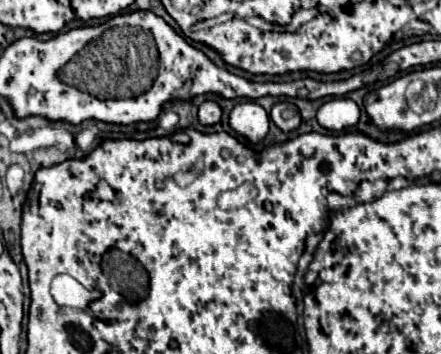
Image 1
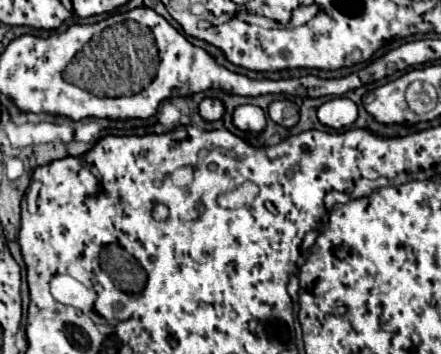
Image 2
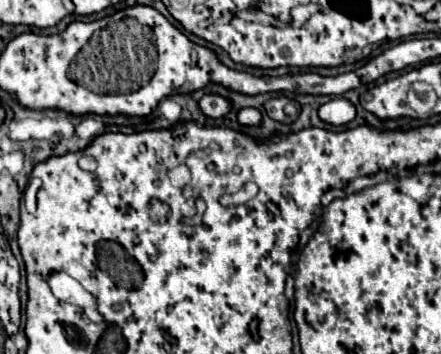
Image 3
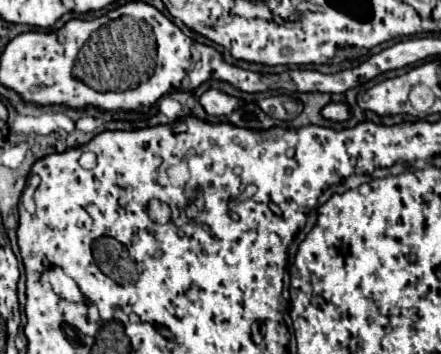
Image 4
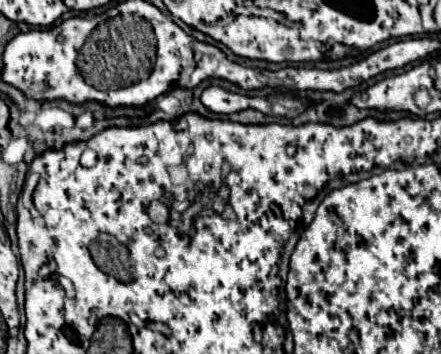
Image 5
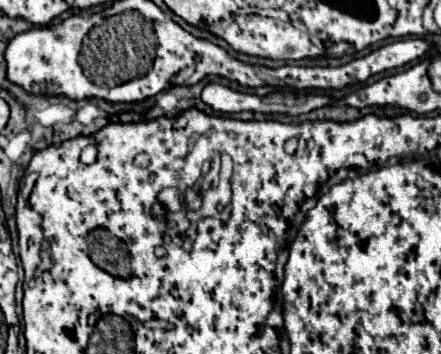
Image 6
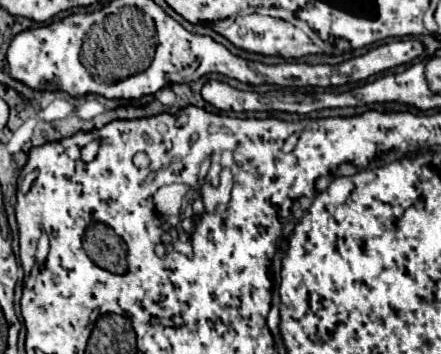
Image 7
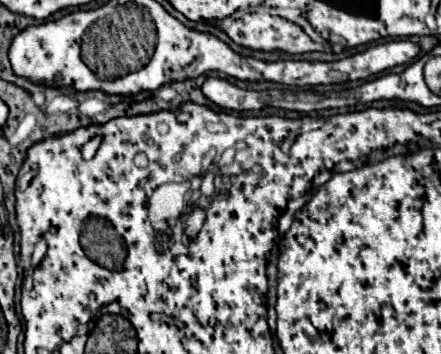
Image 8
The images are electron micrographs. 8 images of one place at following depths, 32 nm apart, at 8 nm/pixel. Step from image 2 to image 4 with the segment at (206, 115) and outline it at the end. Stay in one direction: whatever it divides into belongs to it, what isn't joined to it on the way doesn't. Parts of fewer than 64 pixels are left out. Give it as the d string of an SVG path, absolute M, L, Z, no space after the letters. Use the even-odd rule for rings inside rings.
M210 88L200 96L200 104L212 116L228 116L230 112L234 112L238 108L244 108L246 102L236 98L236 96L228 96L228 94L224 94L216 88Z

